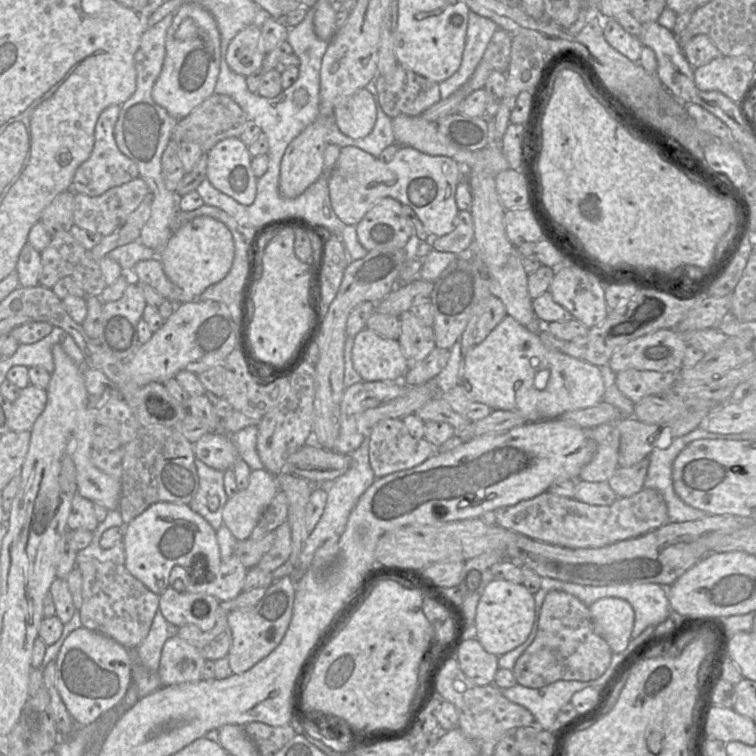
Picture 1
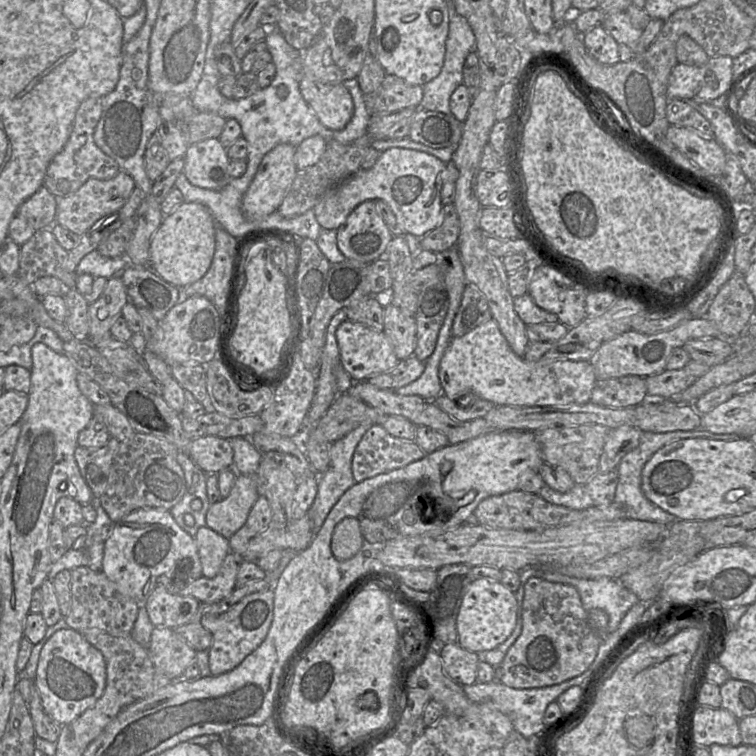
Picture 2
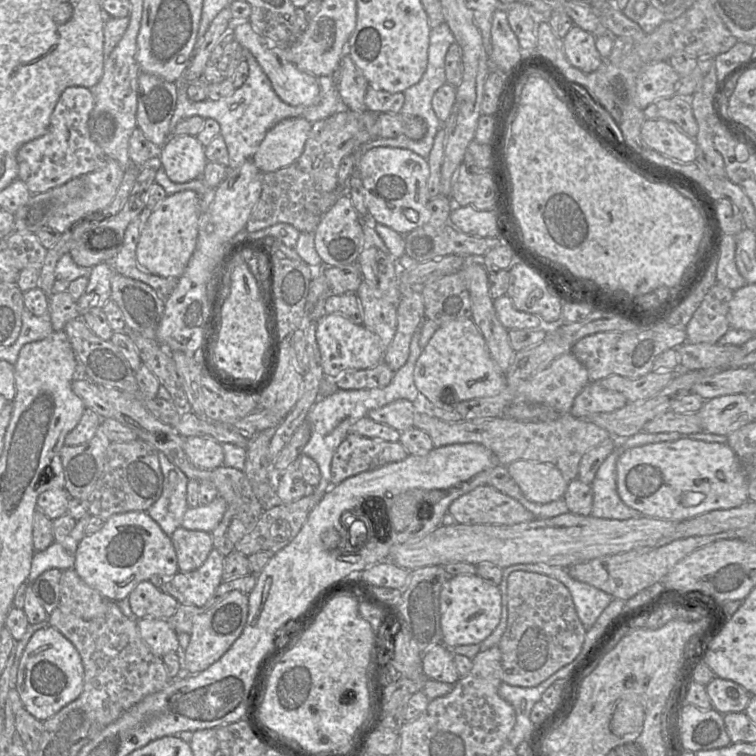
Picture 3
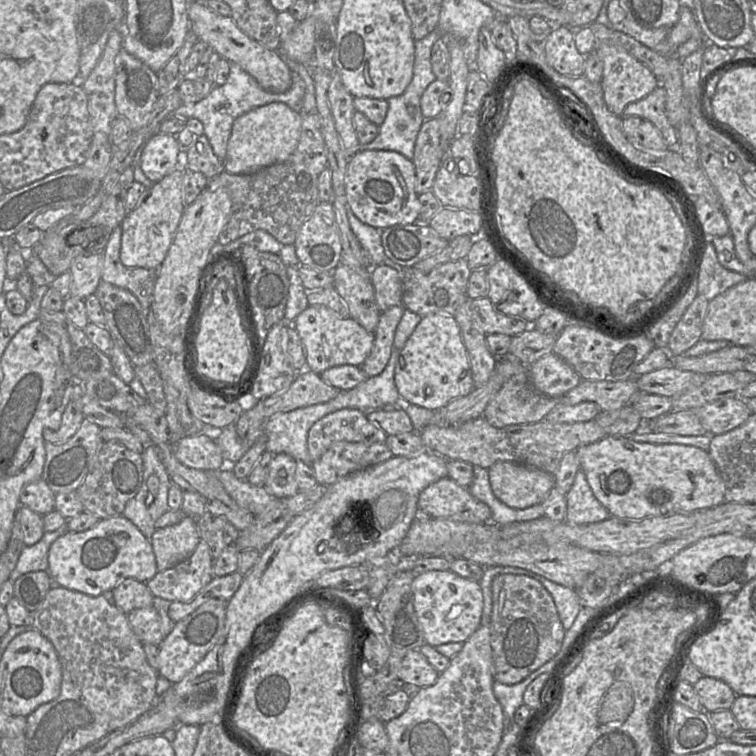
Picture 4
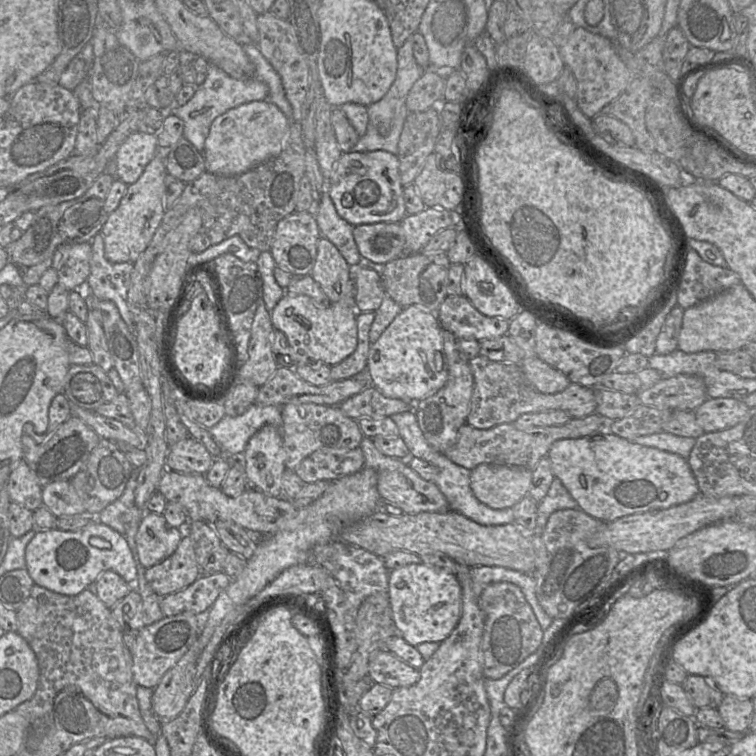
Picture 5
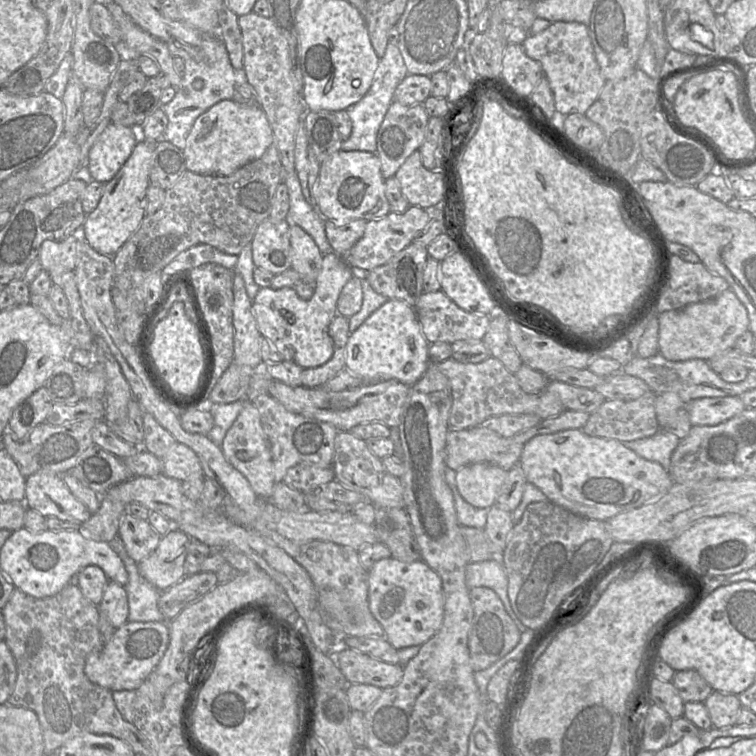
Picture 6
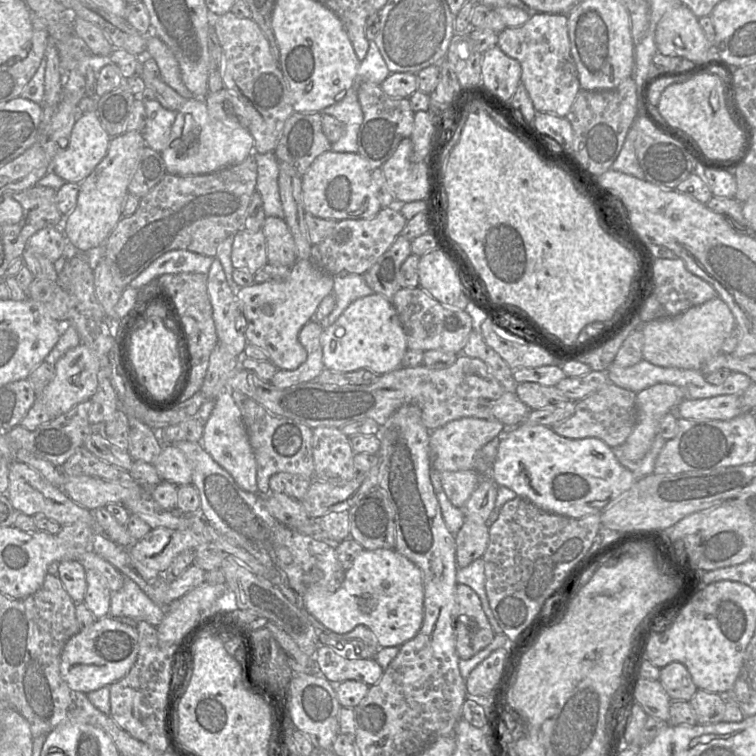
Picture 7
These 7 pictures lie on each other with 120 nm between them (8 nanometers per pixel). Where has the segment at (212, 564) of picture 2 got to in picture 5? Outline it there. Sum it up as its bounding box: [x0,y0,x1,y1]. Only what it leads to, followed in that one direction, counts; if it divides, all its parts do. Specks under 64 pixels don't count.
[135,512,186,568]

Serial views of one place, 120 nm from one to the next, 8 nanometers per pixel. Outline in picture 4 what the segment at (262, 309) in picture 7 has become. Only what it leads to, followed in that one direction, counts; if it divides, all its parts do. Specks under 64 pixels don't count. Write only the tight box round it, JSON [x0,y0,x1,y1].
[292,304,374,374]

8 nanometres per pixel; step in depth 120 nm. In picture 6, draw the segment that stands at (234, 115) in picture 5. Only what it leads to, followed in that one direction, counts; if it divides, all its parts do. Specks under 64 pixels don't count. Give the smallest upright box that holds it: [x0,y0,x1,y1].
[183,100,273,176]

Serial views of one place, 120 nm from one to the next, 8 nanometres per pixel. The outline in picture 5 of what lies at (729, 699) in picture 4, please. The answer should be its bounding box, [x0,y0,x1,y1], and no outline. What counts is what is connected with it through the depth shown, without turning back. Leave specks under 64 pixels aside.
[680,675,724,708]

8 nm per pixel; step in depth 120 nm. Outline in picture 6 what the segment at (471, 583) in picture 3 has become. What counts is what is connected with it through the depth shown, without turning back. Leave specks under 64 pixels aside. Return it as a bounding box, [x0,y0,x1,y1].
[368,557,445,650]

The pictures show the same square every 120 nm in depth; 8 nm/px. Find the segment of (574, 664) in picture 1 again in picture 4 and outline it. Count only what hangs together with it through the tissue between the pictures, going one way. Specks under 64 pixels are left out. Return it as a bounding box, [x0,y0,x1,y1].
[490,574,565,682]

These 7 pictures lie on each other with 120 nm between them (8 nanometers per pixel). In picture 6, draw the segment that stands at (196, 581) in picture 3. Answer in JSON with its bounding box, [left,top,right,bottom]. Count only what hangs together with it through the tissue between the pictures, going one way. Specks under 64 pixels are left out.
[137,528,190,592]

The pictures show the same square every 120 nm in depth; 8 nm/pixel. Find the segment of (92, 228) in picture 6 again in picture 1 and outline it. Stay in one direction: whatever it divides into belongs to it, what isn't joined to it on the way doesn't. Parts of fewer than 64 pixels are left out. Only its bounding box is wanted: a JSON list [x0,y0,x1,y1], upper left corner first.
[159,216,234,301]

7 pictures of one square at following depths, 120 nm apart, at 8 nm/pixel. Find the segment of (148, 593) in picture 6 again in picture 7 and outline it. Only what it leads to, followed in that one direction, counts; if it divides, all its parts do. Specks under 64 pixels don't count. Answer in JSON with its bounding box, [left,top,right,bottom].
[108,577,165,627]

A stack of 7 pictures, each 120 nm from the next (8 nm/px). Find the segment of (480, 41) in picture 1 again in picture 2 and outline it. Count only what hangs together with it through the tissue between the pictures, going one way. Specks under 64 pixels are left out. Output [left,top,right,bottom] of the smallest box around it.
[418,6,476,114]

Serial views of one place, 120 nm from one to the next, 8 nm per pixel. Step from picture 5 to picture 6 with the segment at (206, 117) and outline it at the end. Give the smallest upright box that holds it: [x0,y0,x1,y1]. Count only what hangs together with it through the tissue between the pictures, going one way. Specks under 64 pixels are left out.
[160,38,248,149]

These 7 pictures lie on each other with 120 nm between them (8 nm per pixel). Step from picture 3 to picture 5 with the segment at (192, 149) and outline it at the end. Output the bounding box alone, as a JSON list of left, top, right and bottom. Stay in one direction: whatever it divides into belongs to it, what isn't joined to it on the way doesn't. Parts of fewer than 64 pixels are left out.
[105,132,158,184]

